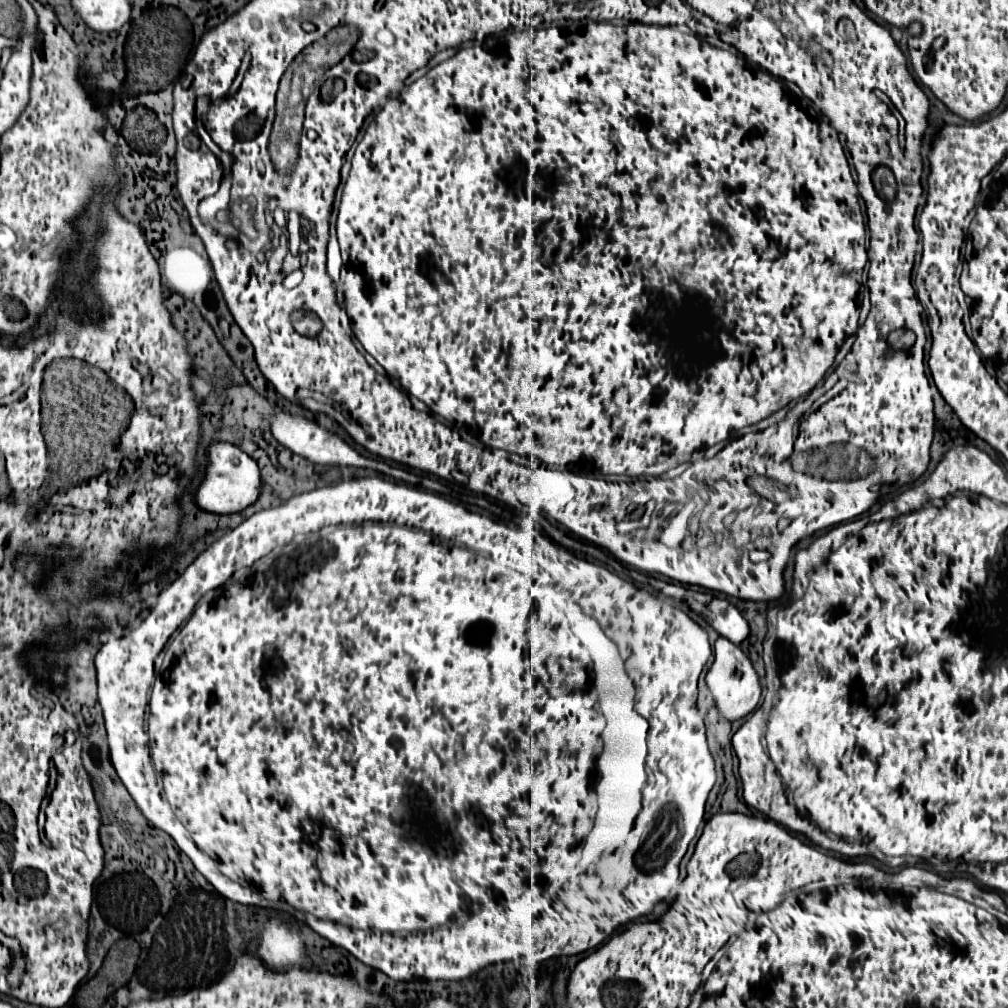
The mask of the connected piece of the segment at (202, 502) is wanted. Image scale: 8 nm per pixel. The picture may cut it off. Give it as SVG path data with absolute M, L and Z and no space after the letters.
M212 443L208 449L208 457L210 457L210 467L206 469L206 477L196 493L196 503L200 509L230 515L258 501L262 491L262 479L256 461L250 455L246 455L240 447L232 443Z

